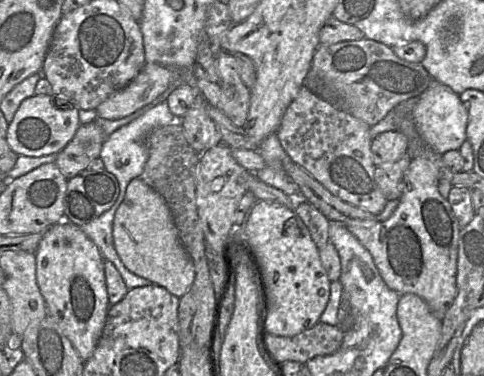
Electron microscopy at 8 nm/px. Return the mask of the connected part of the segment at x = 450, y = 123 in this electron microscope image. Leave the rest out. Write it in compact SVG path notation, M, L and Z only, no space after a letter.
M432 79L428 88L412 104L415 126L424 142L440 155L450 150L459 150L467 140L468 112L458 94L448 86Z

